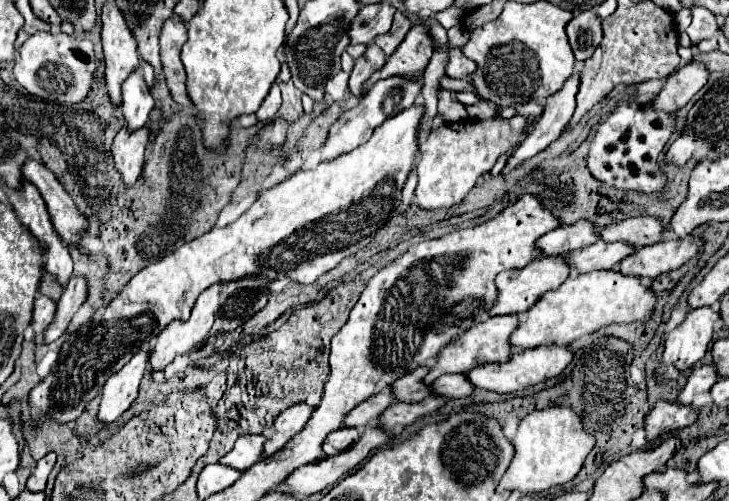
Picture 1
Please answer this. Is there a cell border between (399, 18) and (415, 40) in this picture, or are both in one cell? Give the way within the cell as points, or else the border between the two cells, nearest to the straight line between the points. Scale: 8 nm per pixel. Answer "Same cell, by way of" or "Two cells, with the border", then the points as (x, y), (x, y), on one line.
Two cells, with the border (387, 57), (390, 57), (394, 53), (394, 50), (396, 50), (396, 48), (400, 46), (400, 44), (404, 41), (406, 34), (411, 30), (411, 27)

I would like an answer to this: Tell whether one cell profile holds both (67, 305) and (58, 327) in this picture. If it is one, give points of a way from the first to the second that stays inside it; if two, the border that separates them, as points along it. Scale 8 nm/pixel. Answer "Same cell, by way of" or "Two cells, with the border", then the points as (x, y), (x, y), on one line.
Same cell, by way of (62, 316)

